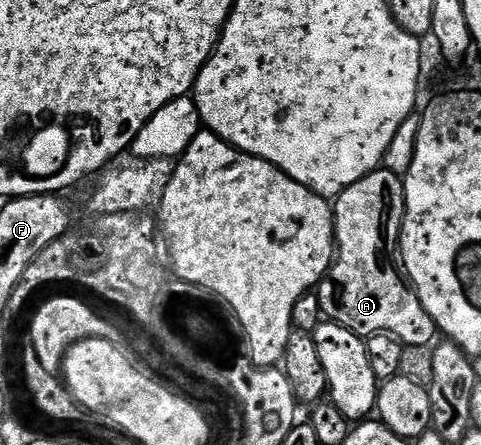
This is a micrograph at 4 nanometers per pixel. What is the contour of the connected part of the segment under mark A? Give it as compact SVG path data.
M384 169L375 170L363 177L363 181L355 181L355 185L338 195L332 209L335 258L331 277L322 279L315 291L317 300L321 302L322 316L362 337L385 331L407 347L429 347L438 338L437 326L423 309L417 292L399 266L401 222L405 219L405 185L402 176Z

